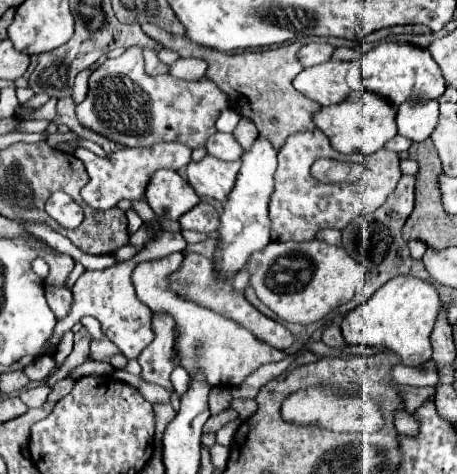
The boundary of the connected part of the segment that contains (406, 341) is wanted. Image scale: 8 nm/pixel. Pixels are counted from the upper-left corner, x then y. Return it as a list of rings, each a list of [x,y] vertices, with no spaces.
[[[397,275],[379,287],[365,303],[349,311],[341,323],[341,333],[349,345],[385,345],[401,355],[405,365],[421,367],[431,359],[431,331],[441,309],[441,299],[433,283],[413,275]]]

